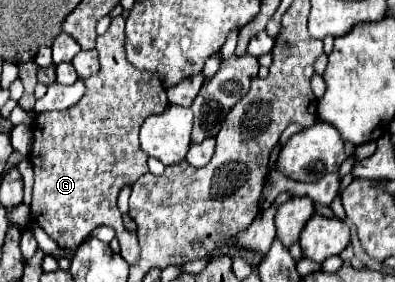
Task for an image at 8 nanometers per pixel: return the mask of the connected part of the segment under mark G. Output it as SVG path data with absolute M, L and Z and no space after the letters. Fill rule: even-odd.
M115 17L105 35L97 37L97 51L101 59L101 71L87 79L87 91L79 103L65 111L45 111L39 113L33 123L33 145L31 145L31 161L35 173L31 215L33 219L49 233L59 247L75 249L81 241L85 241L91 231L99 225L109 225L117 231L117 241L121 245L121 257L133 265L139 261L141 247L137 235L131 235L123 225L123 215L117 207L119 191L125 185L133 185L141 175L149 171L147 153L139 145L139 127L141 123L155 113L161 113L163 107L169 105L167 89L159 75L153 71L141 71L133 67L125 57L125 19Z

